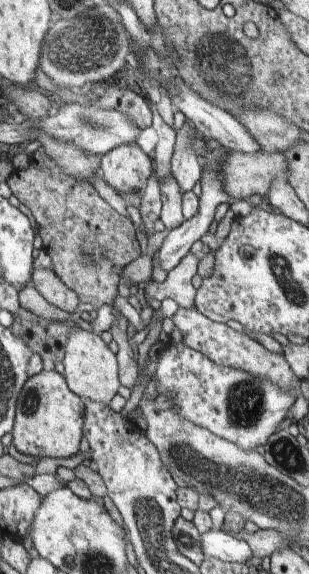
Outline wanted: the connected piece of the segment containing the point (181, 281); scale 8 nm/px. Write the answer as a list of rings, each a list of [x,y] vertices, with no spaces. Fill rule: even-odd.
[[[189,253],[185,255],[179,264],[167,274],[167,280],[159,283],[151,279],[145,284],[146,295],[160,303],[166,299],[173,299],[179,308],[194,308],[196,290],[191,280],[197,274],[199,259]]]

